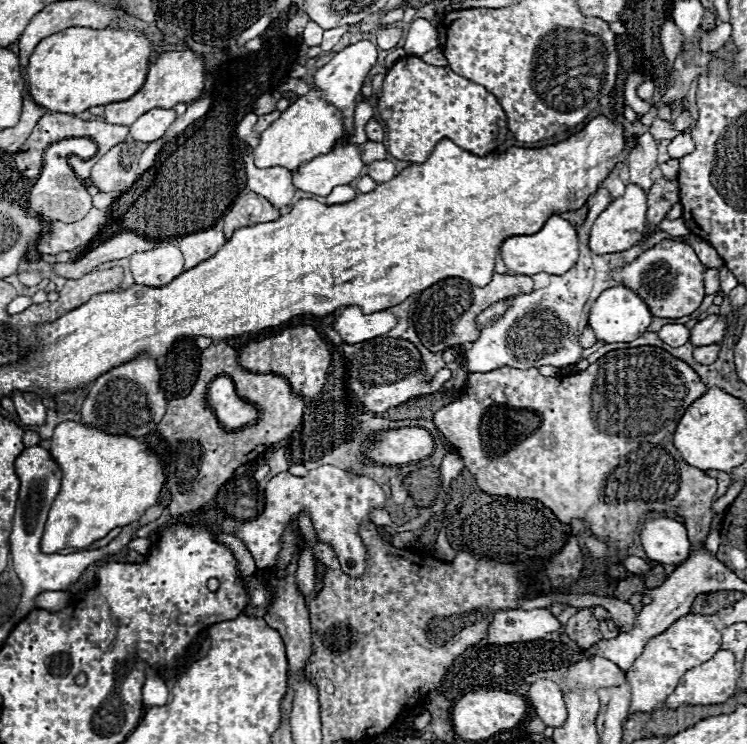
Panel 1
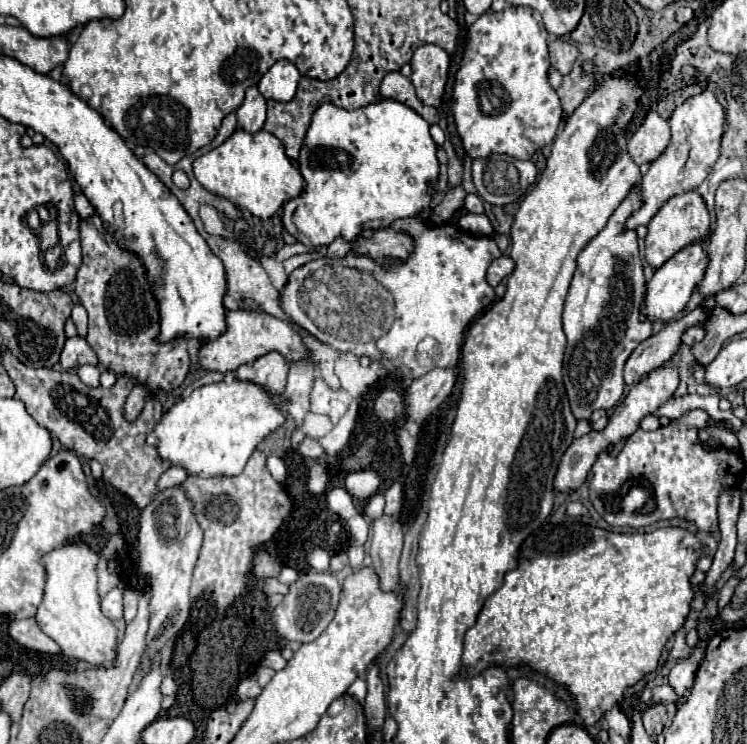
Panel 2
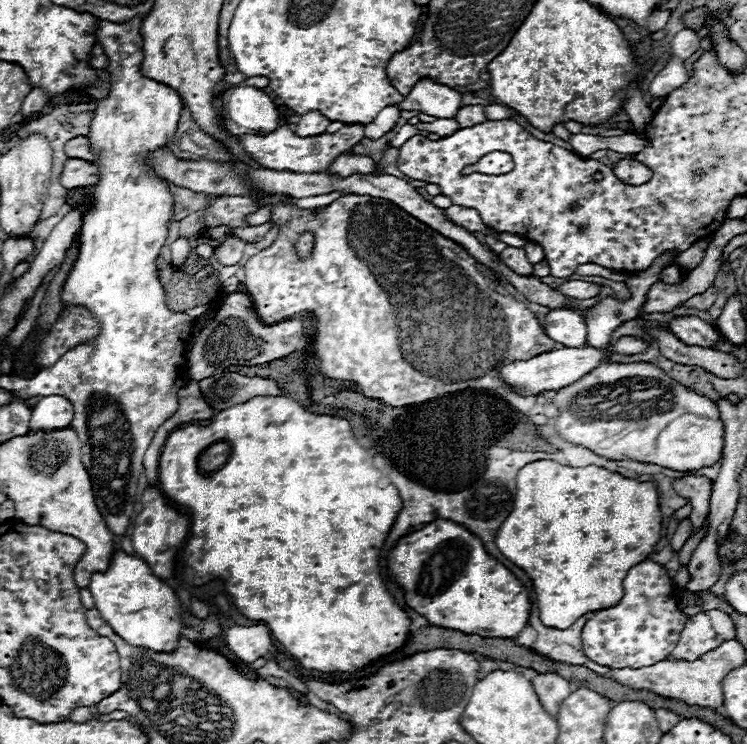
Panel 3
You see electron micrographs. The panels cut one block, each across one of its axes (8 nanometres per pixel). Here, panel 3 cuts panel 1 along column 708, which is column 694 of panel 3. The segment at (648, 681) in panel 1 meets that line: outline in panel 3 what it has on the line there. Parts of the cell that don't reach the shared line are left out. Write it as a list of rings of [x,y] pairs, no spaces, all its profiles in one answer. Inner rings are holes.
[[[696,614],[692,616],[678,640],[678,646],[672,650],[672,658],[682,658],[682,660],[696,660],[702,654],[718,648],[724,640],[718,638],[710,624],[708,614]]]

